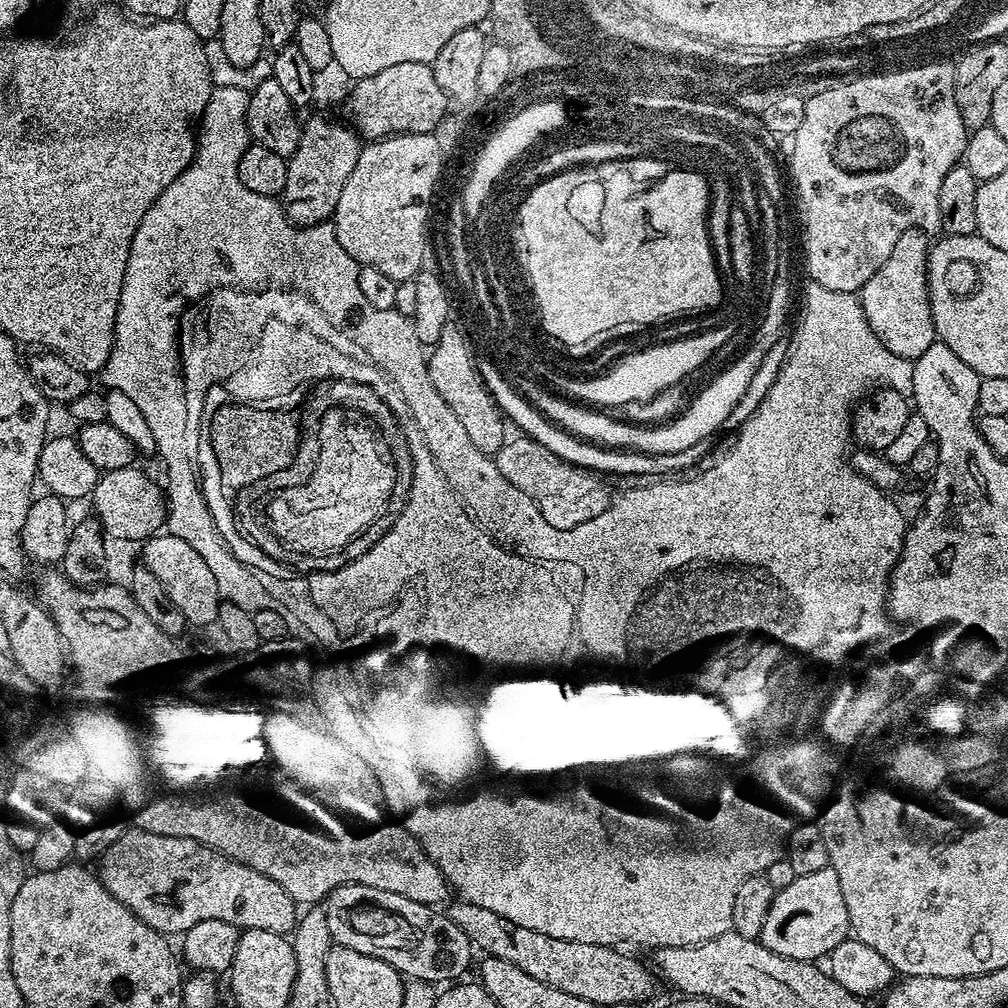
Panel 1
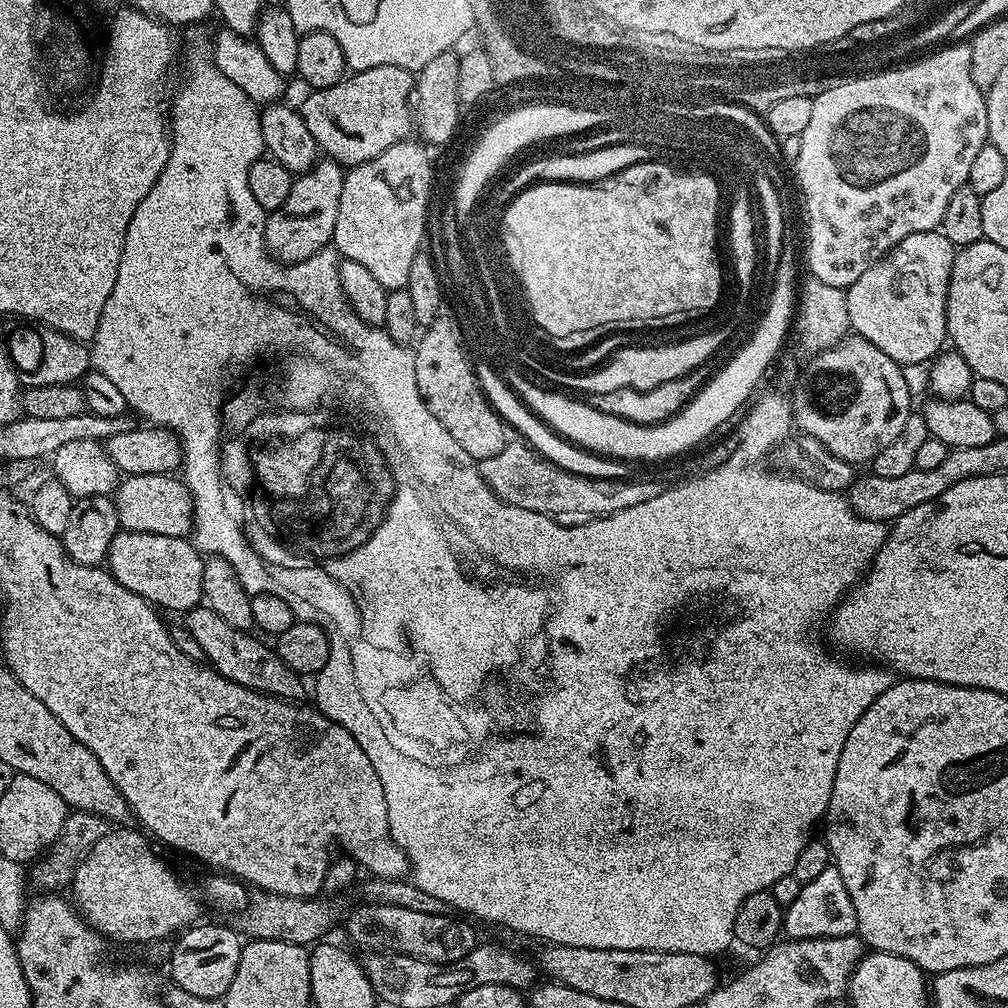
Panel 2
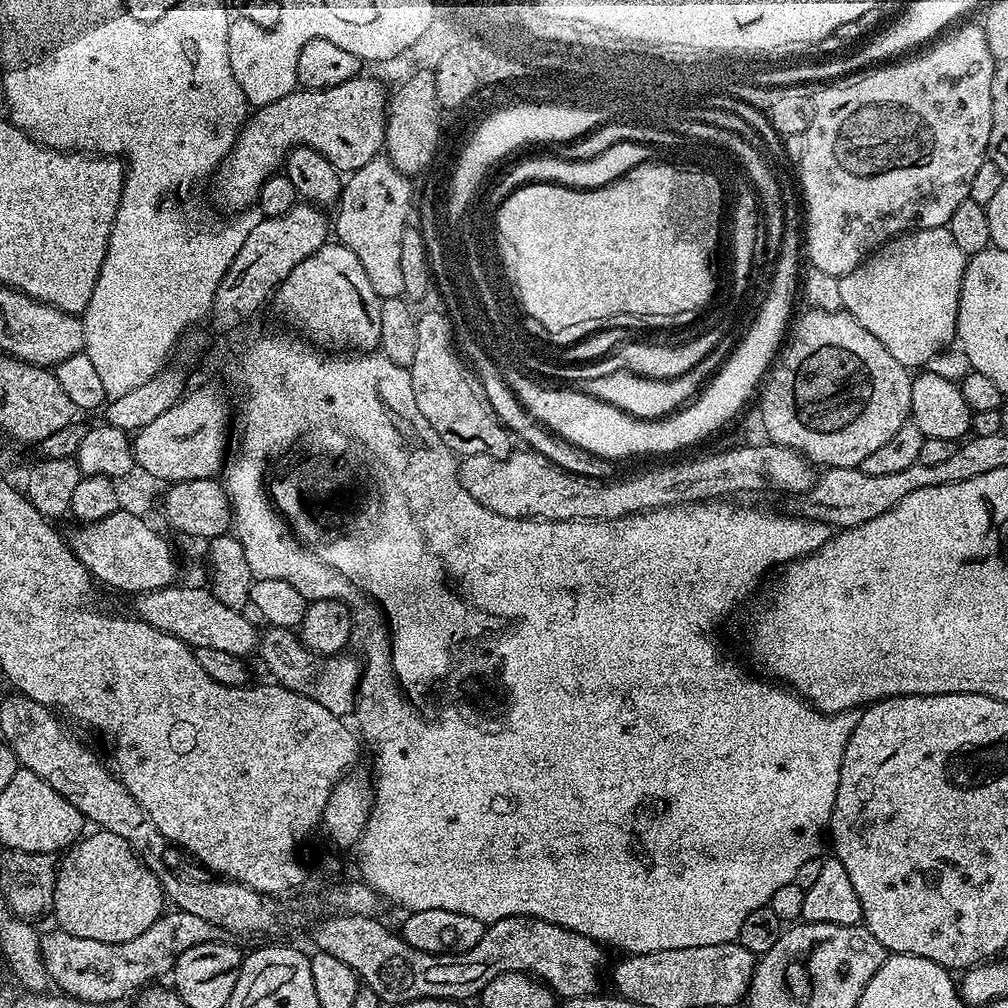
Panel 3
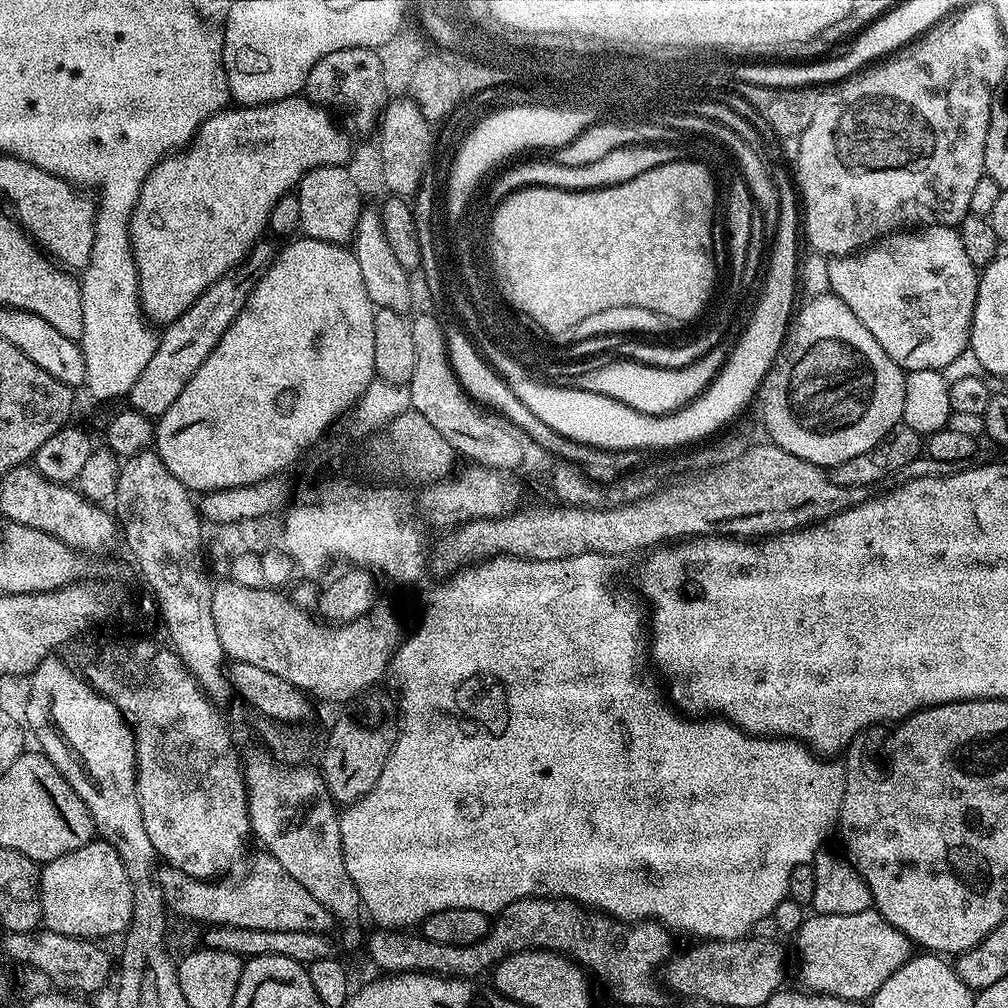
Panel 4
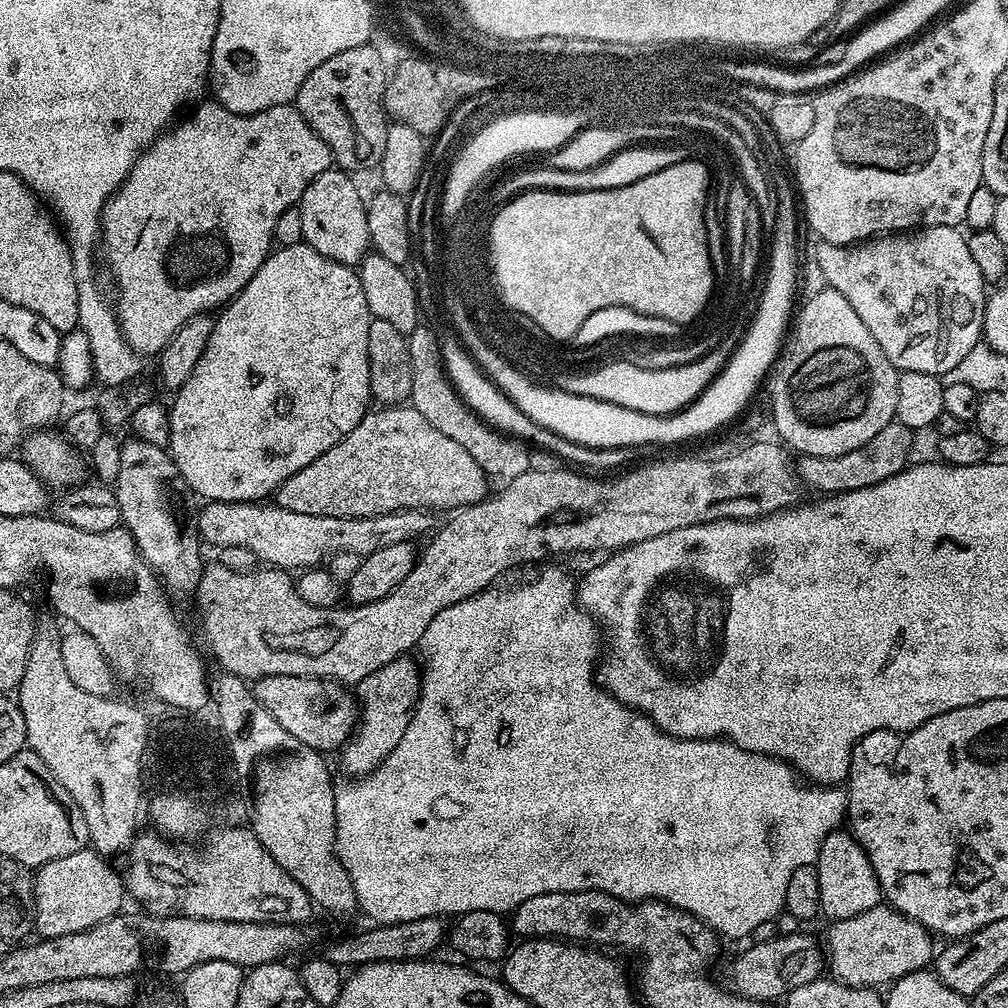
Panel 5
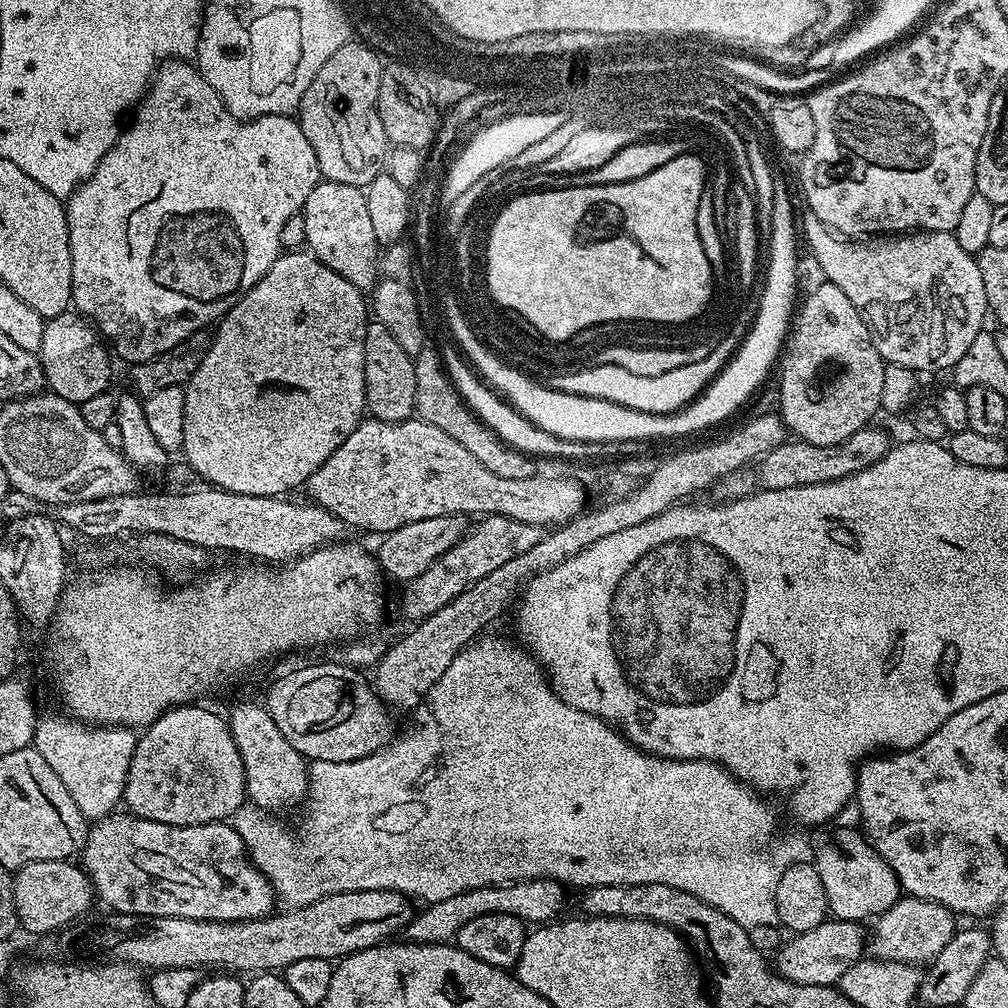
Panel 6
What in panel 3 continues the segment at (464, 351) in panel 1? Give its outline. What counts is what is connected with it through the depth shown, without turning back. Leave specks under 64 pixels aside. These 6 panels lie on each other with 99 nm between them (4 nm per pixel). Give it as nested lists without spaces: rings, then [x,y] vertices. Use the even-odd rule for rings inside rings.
[[[443,311],[420,312],[416,318],[416,335],[414,362],[410,369],[412,373],[412,397],[422,410],[422,418],[438,430],[438,438],[450,446],[450,450],[455,452],[457,457],[463,458],[474,454],[486,454],[501,460],[514,451],[514,436],[509,431],[507,425],[500,420],[500,416],[491,406],[490,398],[486,396],[486,390],[482,382],[470,367],[468,360],[460,353],[456,345],[456,338],[453,333],[452,322]]]

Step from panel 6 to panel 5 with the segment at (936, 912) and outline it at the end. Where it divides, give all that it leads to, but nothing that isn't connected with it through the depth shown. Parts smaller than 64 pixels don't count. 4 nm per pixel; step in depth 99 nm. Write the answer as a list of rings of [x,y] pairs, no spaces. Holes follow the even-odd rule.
[[[881,902],[854,918],[833,920],[827,926],[827,971],[835,979],[855,988],[879,989],[880,984],[891,985],[906,974],[925,971],[933,963],[933,933],[887,903]]]

